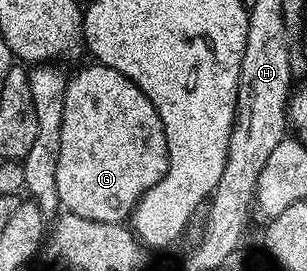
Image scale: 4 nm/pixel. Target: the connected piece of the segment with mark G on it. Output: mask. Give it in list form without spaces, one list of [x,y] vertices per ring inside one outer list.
[[[91,62],[91,67],[78,71],[67,78],[67,92],[64,93],[64,119],[61,126],[60,159],[56,168],[56,191],[59,194],[61,206],[67,212],[76,217],[84,217],[88,221],[100,221],[101,223],[125,224],[133,216],[134,207],[142,200],[144,193],[164,177],[168,169],[168,145],[164,137],[164,125],[158,116],[158,110],[148,101],[148,97],[135,85],[124,73],[120,73],[111,67],[105,67],[103,63]]]

